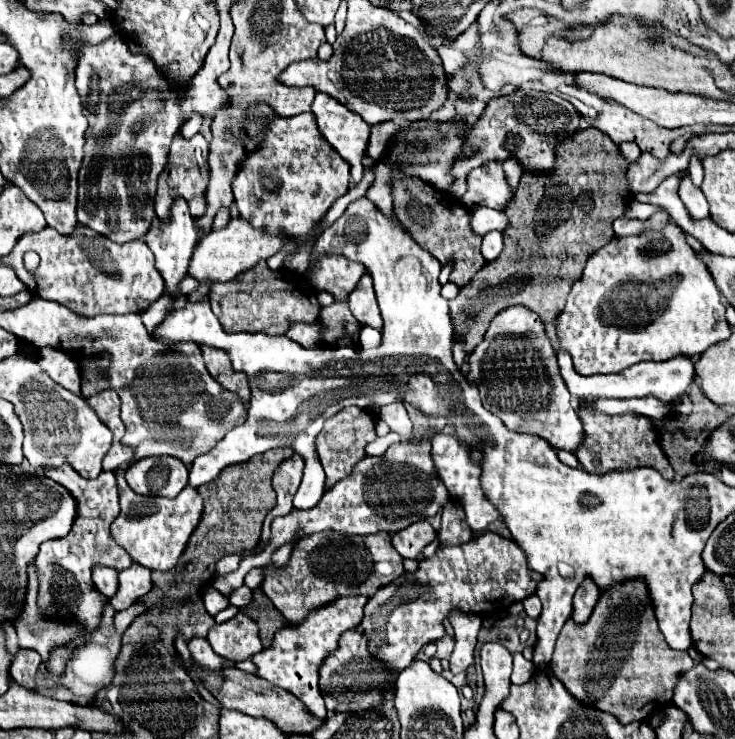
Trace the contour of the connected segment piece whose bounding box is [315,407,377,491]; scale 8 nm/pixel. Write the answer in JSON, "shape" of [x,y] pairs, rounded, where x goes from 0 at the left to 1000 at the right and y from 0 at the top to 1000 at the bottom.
{"shape":[[[480,551],[480,556],[483,559],[469,559],[469,553],[464,553],[450,567],[442,570],[439,583],[431,589],[429,608],[431,608],[431,618],[439,629],[439,637],[445,643],[442,664],[448,664],[461,648],[467,648],[478,640],[483,627],[497,618],[497,602],[513,591],[510,589],[510,564],[499,562],[497,556],[483,553],[483,551]]]}

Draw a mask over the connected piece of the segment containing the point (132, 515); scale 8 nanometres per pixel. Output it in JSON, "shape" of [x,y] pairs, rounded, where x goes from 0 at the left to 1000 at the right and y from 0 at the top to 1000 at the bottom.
{"shape":[[[159,635],[156,645],[159,645],[159,659],[162,659],[165,694],[151,708],[154,729],[178,751],[184,762],[200,770],[216,770],[216,773],[235,770],[241,765],[241,756],[252,746],[260,721],[273,705],[273,697],[276,697],[273,670],[268,667],[268,662],[254,656],[238,675],[195,673],[176,662],[170,651],[170,635]]]}

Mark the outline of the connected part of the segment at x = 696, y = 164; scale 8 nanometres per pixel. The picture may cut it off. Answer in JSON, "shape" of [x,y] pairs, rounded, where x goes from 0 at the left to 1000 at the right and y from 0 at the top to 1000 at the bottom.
{"shape":[[[943,210],[936,226],[936,235],[946,252],[952,253],[958,240],[955,221],[950,217],[947,210]]]}

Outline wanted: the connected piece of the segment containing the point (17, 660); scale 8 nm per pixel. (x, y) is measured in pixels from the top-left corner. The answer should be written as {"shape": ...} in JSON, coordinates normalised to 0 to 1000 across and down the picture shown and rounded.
{"shape":[[[29,878],[20,889],[18,889],[14,901],[14,915],[16,919],[31,930],[42,935],[49,935],[48,915],[56,900],[56,889],[42,881],[42,878]]]}

